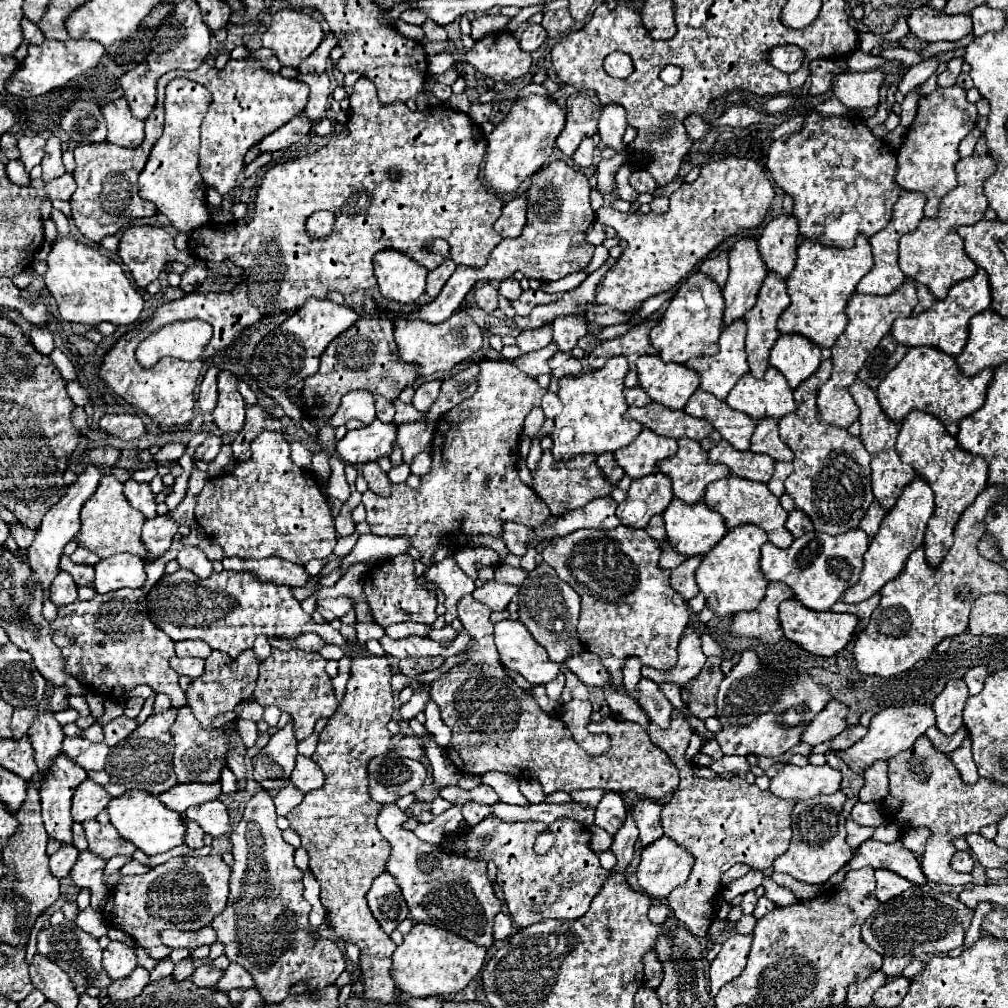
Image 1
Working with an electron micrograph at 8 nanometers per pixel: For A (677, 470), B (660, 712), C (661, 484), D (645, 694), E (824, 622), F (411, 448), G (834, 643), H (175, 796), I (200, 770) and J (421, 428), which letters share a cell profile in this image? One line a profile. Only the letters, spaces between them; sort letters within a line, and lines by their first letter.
A
B D
C
E G
F J
H
I

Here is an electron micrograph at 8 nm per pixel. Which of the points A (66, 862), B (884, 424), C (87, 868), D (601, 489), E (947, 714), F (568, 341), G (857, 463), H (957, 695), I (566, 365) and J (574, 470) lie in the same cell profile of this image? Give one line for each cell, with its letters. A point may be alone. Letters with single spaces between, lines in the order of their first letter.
A
B
C
D J
E H
F
G
I

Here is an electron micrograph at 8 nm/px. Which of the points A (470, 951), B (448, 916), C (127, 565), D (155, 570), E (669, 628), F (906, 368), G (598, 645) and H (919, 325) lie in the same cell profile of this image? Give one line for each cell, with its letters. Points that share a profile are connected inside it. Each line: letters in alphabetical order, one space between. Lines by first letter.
A
B
C
D
E G
F
H

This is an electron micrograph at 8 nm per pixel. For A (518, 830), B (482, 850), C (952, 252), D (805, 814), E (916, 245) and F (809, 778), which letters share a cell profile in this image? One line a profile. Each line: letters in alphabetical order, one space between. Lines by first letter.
A B
C E
D
F

